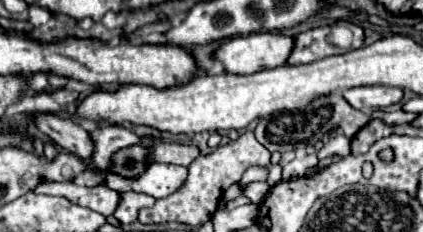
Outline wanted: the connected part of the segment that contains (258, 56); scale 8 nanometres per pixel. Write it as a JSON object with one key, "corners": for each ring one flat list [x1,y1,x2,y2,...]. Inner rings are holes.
{"corners":[[273,32,229,38,219,44,213,58,233,74,255,74,261,68,283,66,293,48,293,38]]}

